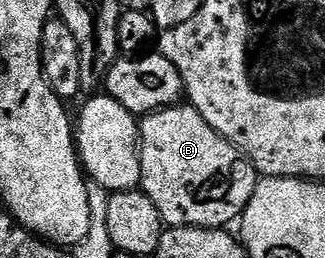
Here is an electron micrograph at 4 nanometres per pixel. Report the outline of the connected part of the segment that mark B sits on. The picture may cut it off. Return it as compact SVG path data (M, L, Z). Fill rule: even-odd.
M178 104L176 106L167 106L159 110L154 110L153 113L144 115L144 117L140 119L140 122L139 134L141 130L141 150L139 146L139 161L141 163L141 181L139 186L152 206L157 209L157 213L161 215L162 223L169 228L174 226L225 228L230 225L228 222L236 223L238 219L240 219L242 212L245 210L245 205L248 204L251 196L255 192L255 188L259 181L257 171L241 157L240 152L238 152L238 150L236 150L225 138L220 138L220 136L218 136L217 133L215 133L215 131L213 131L203 120L203 116L199 116L199 112L195 107L188 104Z

